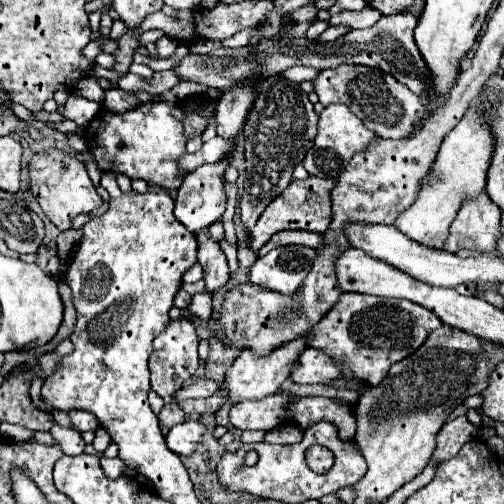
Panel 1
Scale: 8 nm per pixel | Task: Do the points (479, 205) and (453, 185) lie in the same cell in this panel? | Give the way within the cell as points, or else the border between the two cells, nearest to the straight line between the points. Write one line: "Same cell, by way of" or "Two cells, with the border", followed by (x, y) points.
Two cells, with the border (444, 250), (451, 224), (455, 221), (463, 202), (468, 197), (479, 195), (484, 191)

